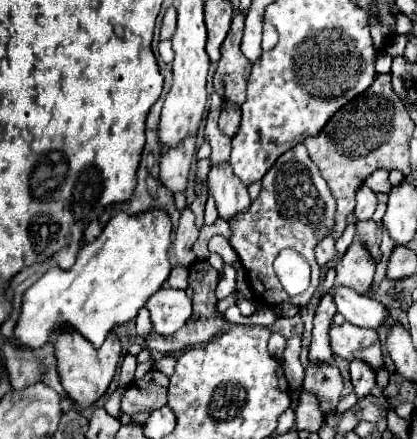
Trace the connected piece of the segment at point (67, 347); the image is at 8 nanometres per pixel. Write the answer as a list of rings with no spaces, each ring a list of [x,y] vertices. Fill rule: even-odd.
[[[61,330],[55,334],[55,354],[57,354],[57,370],[61,376],[61,384],[69,398],[73,398],[81,408],[93,404],[101,398],[101,394],[107,390],[109,382],[115,376],[119,354],[121,354],[121,342],[115,332],[107,336],[101,348],[95,348],[91,342],[87,342],[77,330]]]

